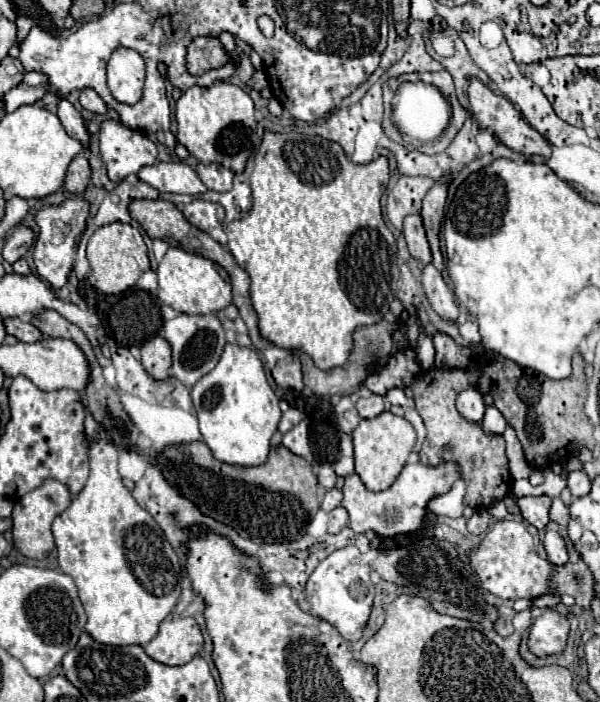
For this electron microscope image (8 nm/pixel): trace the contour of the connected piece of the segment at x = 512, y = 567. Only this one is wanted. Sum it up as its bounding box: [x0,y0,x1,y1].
[471,521,553,599]

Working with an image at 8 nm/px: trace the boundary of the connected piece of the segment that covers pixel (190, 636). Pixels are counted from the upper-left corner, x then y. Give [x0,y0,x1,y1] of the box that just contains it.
[143,617,203,665]

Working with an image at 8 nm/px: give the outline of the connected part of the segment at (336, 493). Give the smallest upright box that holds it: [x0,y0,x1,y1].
[321,489,343,511]

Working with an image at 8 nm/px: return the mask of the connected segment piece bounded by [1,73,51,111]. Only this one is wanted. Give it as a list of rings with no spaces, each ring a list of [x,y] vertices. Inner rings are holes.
[[[25,73],[25,79],[1,97],[5,101],[5,111],[15,111],[21,105],[33,105],[49,89],[51,89],[51,85],[47,85],[45,73]]]

